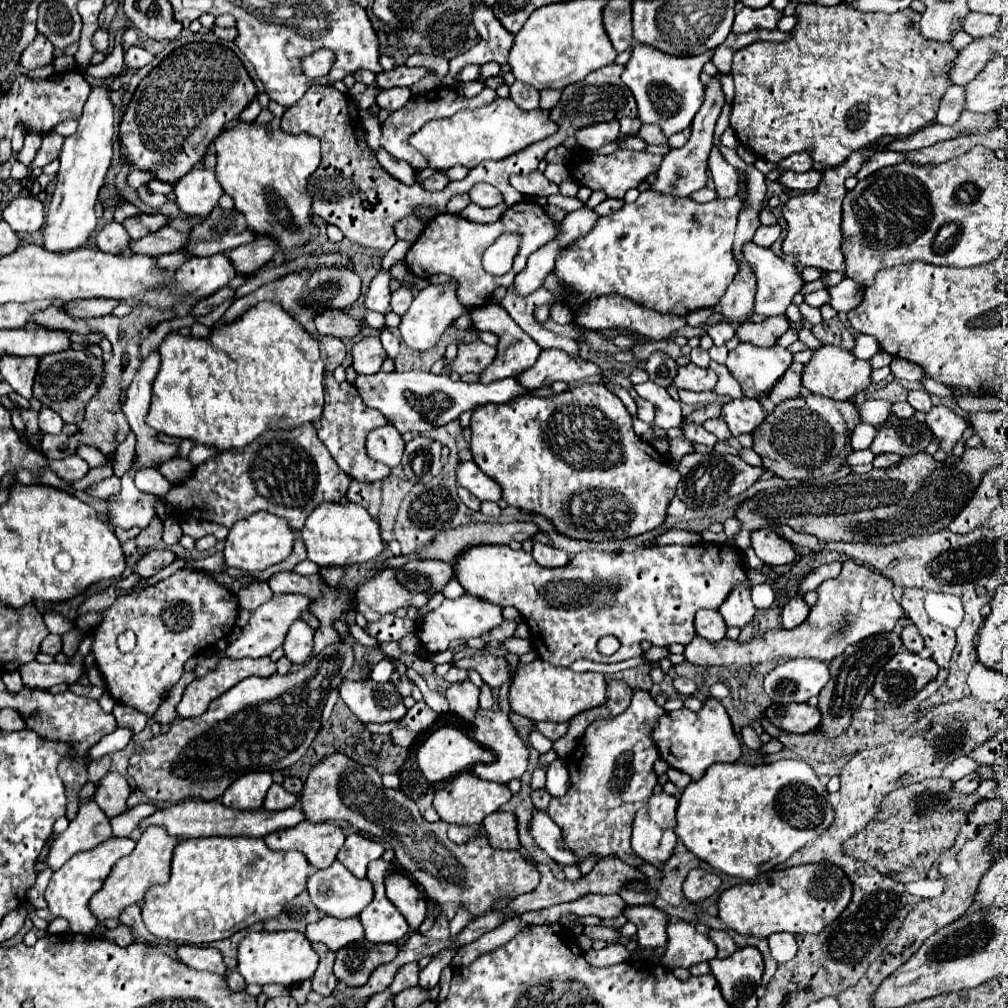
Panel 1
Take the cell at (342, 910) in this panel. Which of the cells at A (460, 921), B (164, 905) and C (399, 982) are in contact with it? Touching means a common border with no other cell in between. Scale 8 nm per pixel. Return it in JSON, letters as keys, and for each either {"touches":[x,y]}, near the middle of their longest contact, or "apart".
{"A":"apart","B":{"touches":[306,882]},"C":"apart"}

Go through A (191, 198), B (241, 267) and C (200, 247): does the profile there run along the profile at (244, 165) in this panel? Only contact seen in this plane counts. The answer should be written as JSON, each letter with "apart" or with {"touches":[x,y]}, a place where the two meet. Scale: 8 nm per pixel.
{"A":{"touches":[218,182]},"B":{"touches":[270,240]},"C":{"touches":[245,221]}}

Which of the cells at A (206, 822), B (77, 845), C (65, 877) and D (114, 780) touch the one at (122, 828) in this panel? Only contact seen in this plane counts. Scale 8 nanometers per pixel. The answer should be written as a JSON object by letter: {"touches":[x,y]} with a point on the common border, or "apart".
{"A":{"touches":[145,817]},"B":{"touches":[111,828]},"C":{"touches":[121,837]},"D":{"touches":[120,814]}}

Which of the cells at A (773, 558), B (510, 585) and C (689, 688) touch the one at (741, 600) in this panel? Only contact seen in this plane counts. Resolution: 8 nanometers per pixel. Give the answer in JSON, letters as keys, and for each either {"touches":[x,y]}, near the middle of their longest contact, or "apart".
{"A":"apart","B":{"touches":[730,592]},"C":"apart"}

